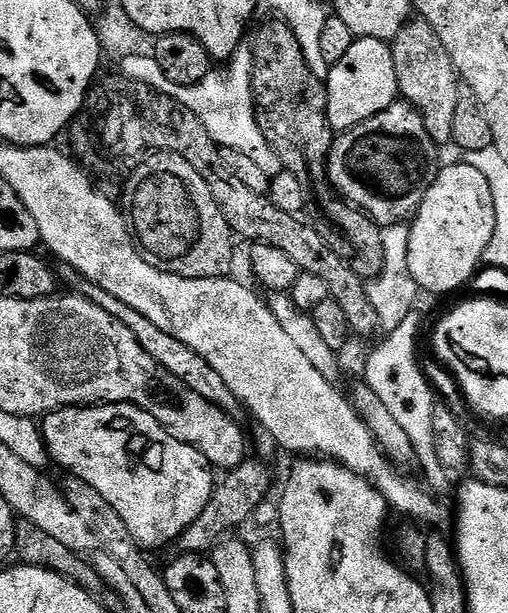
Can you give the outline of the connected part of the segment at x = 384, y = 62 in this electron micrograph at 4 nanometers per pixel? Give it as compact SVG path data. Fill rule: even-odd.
M358 37L349 46L341 62L330 65L325 77L327 90L327 121L336 133L348 132L361 122L381 114L399 96L397 66L393 64L393 54L388 41L377 38Z

